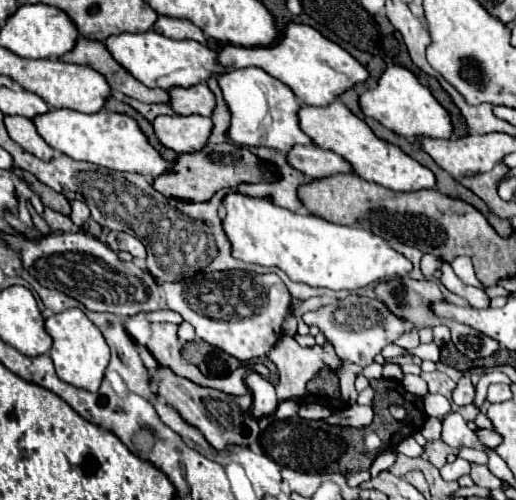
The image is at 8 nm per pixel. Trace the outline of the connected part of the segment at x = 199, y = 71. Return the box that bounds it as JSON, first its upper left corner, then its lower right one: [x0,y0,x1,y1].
[104,31,224,89]

